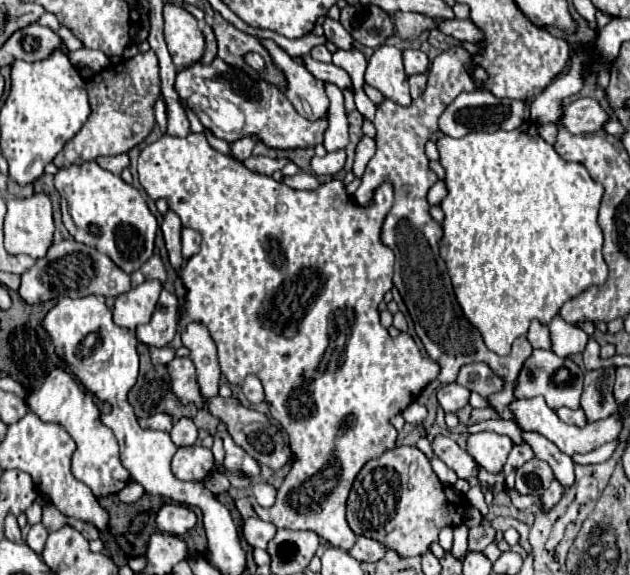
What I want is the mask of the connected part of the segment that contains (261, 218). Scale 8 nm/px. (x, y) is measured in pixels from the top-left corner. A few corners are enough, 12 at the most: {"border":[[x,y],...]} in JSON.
{"border":[[162,135],[138,179],[200,231],[180,327],[256,375],[294,453],[280,529],[348,493],[438,377],[380,325],[394,185],[294,191]]}

